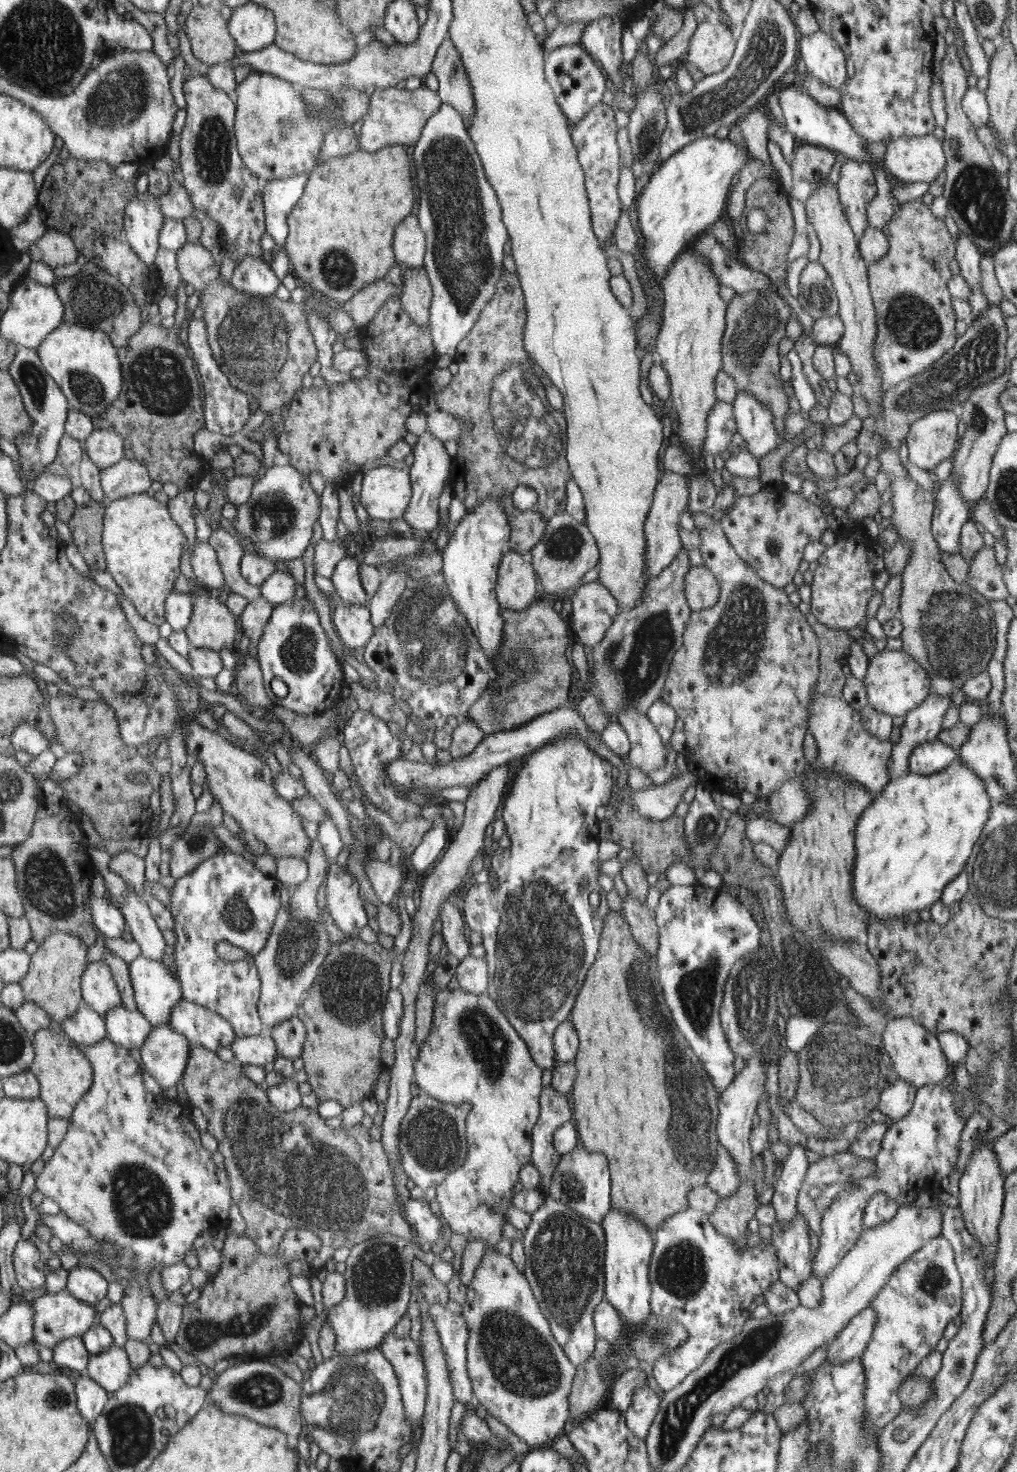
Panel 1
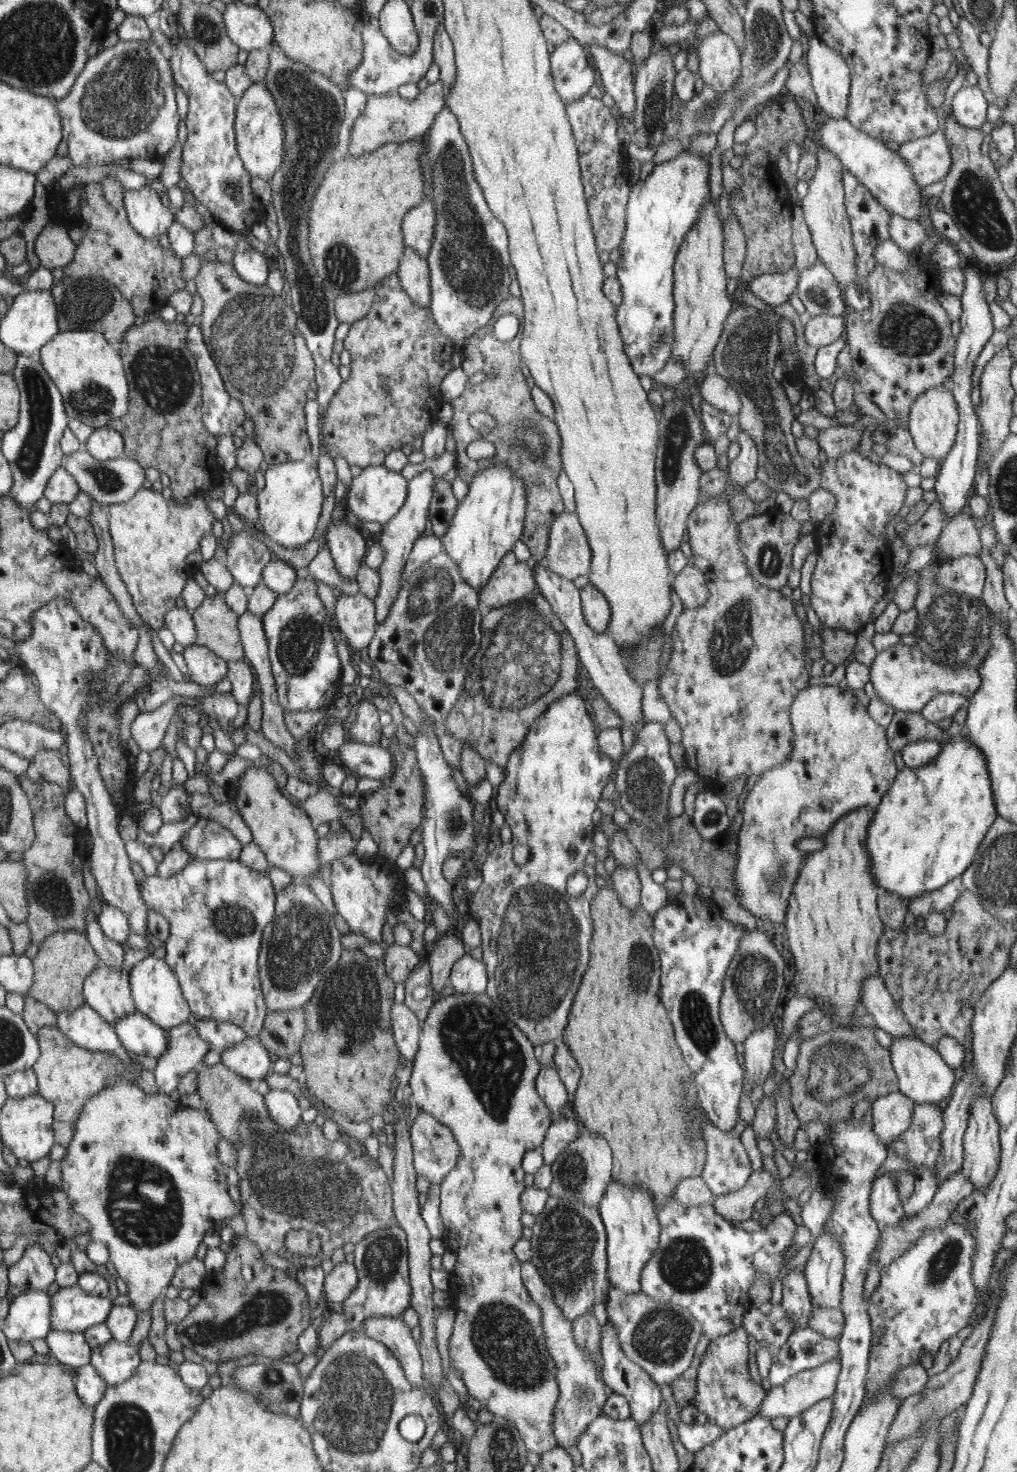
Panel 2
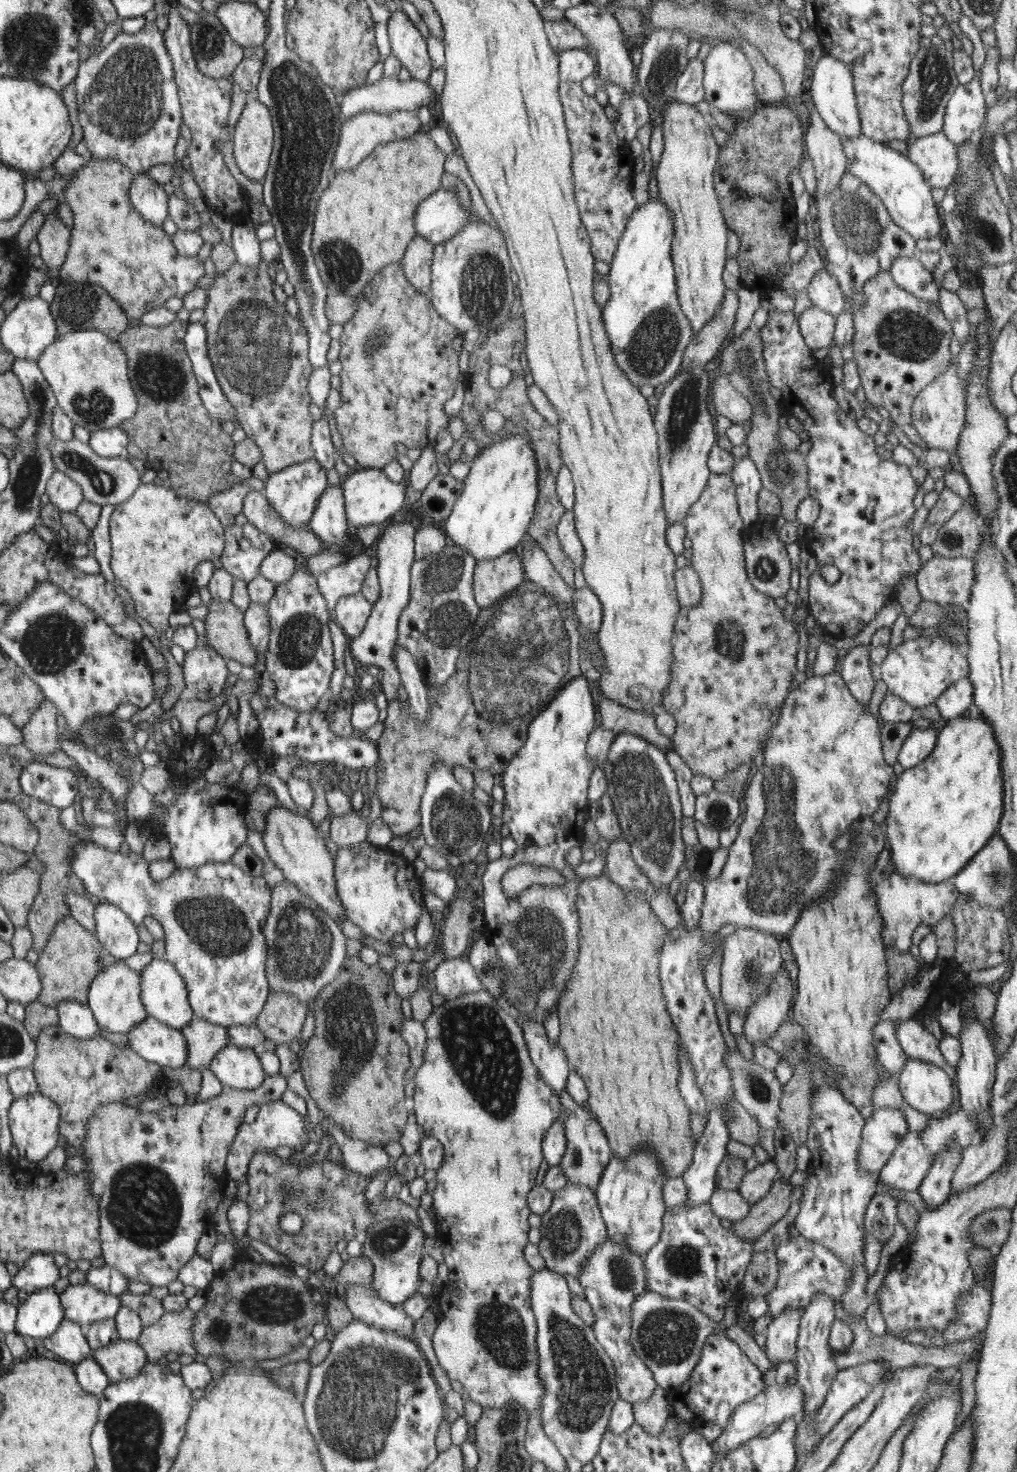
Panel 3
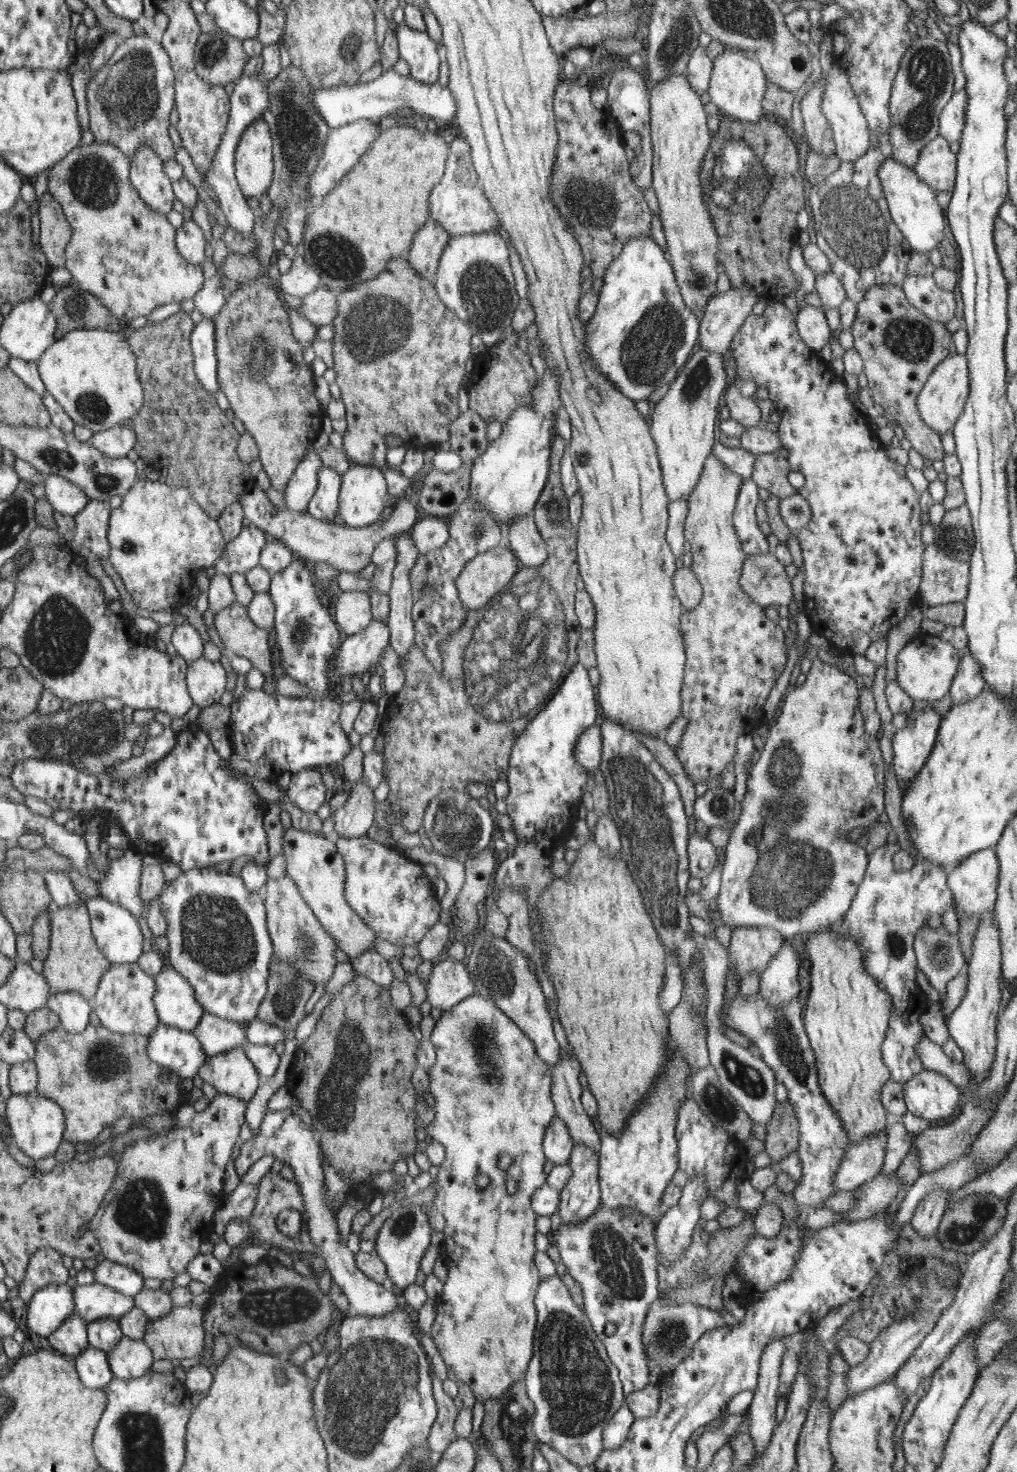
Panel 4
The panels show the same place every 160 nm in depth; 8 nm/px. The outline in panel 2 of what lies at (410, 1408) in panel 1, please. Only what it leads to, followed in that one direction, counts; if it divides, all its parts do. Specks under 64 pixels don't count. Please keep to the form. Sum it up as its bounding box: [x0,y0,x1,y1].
[363,1317,424,1386]

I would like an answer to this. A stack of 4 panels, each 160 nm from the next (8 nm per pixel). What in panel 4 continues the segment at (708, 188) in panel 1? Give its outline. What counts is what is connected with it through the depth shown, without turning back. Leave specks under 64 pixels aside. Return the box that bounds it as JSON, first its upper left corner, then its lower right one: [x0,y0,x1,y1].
[587,233,699,403]

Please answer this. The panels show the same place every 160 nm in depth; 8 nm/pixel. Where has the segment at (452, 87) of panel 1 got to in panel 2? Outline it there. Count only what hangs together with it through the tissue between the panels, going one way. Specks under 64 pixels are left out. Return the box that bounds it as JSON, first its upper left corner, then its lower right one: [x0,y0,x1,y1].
[433,25,457,89]

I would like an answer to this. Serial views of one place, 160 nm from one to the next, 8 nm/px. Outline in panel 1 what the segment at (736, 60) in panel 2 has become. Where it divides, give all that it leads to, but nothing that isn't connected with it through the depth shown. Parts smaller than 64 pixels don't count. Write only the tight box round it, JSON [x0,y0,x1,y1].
[685,21,736,77]

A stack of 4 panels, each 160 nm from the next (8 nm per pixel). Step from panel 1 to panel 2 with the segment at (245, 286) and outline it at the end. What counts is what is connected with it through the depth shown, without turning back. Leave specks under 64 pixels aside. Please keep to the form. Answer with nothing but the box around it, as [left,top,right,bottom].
[231,234,269,285]

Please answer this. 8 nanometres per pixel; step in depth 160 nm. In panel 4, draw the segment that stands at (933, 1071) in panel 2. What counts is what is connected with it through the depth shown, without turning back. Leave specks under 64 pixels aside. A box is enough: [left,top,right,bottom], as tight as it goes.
[903,1070,965,1123]

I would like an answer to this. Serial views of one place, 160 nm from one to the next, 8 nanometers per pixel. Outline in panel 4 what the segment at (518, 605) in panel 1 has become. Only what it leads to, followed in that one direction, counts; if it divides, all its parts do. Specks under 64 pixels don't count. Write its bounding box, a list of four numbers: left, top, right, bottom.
[456,545,518,610]

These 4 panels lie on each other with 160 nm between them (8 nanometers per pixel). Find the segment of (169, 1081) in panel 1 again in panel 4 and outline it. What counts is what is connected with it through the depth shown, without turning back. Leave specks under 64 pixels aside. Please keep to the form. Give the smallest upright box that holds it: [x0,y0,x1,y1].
[192,1012,248,1058]

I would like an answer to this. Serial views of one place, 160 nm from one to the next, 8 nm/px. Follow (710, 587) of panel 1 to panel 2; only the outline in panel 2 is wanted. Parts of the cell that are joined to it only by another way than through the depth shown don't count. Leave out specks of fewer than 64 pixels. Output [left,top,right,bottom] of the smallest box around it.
[673,565,709,609]

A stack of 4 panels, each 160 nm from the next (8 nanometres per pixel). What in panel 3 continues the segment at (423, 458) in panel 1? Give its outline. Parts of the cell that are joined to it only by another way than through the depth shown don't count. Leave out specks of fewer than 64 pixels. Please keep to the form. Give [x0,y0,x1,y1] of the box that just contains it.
[348,519,417,699]

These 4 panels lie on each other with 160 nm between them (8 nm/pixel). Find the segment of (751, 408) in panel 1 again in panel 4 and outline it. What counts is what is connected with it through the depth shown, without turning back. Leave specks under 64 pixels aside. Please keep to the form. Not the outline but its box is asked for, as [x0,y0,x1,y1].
[733,478,770,556]

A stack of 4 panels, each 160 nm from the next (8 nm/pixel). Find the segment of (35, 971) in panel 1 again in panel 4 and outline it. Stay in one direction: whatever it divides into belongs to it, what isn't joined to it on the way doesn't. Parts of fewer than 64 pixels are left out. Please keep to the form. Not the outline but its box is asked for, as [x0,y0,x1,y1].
[42,902,112,999]

